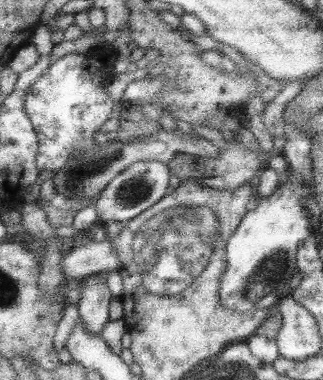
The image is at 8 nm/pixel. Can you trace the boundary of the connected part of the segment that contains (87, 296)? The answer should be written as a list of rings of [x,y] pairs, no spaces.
[[[105,275],[87,276],[82,282],[81,297],[75,304],[80,326],[89,335],[99,335],[108,322],[107,308],[111,294],[105,284]]]

